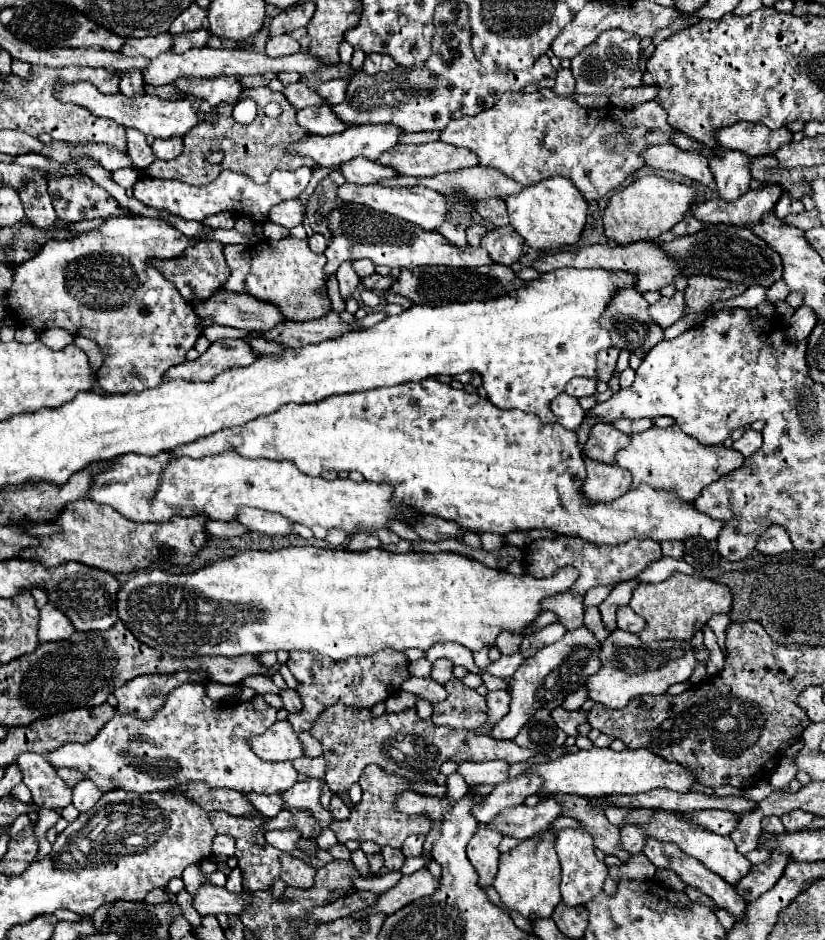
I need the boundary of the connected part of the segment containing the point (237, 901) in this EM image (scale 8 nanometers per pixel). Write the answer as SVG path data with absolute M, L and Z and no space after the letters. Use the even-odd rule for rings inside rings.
M204 883L194 895L194 909L200 915L218 915L218 913L240 913L248 903L246 893L230 893L226 887Z

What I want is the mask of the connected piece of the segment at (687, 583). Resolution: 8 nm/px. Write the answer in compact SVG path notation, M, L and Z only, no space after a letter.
M672 573L666 581L660 583L640 583L632 593L630 607L646 619L646 629L640 633L640 639L692 639L694 631L706 625L712 615L730 613L732 593L722 583L690 577L684 573Z

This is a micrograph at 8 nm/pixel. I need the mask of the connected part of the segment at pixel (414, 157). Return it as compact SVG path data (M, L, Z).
M444 141L424 145L398 145L378 159L380 165L392 167L398 175L434 177L446 171L458 171L478 165L478 157L464 147L454 147Z

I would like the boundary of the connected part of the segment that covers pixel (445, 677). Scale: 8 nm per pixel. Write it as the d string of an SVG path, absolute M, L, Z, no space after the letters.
M438 659L438 661L434 661L434 667L432 667L430 677L434 681L438 681L440 685L444 685L444 683L448 683L452 679L452 667L454 665L448 659Z

